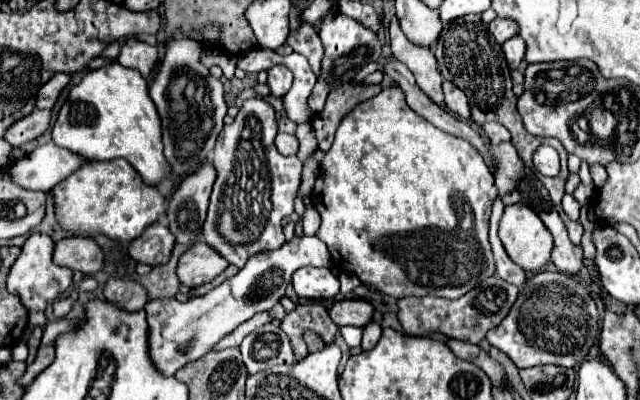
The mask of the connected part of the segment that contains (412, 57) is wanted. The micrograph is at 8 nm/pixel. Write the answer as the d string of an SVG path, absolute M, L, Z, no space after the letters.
M393 17L391 19L391 27L389 27L389 35L391 35L391 51L393 57L399 59L401 63L405 63L409 67L409 71L415 75L415 81L419 85L419 89L439 107L443 107L443 77L441 71L435 63L435 55L431 49L425 47L417 47L413 45L405 33L399 27L399 21Z

